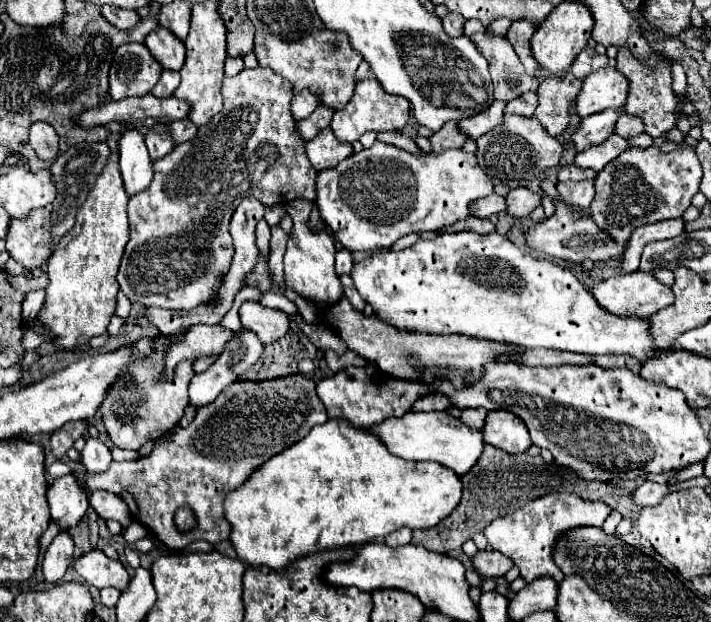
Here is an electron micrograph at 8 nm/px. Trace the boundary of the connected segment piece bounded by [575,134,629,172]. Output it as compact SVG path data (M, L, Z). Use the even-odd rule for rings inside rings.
M613 134L611 138L607 138L603 144L597 146L589 146L585 150L581 150L575 156L575 164L581 168L591 168L595 172L601 172L609 162L613 162L625 148L629 148L627 140Z

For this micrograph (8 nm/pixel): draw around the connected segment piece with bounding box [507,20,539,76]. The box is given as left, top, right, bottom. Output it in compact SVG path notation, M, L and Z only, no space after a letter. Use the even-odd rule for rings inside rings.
M519 20L519 22L513 22L513 26L511 26L509 32L507 32L507 38L511 40L517 56L521 58L525 70L527 70L531 76L535 76L535 70L539 68L539 64L535 62L535 58L533 58L533 54L531 54L531 36L533 36L535 30L537 30L535 24L531 24L531 22L527 22L527 20Z

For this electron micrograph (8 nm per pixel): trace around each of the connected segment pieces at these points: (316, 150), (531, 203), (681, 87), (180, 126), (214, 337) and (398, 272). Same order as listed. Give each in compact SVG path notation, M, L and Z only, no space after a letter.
M325 128L325 132L321 132L315 140L307 142L305 148L315 170L333 168L353 154L353 146L347 142L339 142L329 128Z
M513 188L507 196L507 214L515 218L529 216L537 206L541 206L541 196L529 192L527 188Z
M674 64L671 68L673 76L672 88L680 97L686 95L687 78L683 67L680 64Z
M189 118L175 120L175 122L171 122L171 124L169 124L169 128L171 128L171 134L173 134L175 144L187 142L187 140L191 140L191 138L197 134L197 126L195 126Z
M195 324L185 328L185 340L173 342L167 348L167 374L171 376L173 368L181 360L197 360L203 356L217 356L223 352L223 344L233 336L231 330L207 324Z
M455 232L455 234L441 234L435 240L417 240L413 246L401 250L401 252L391 252L391 250L383 250L383 252L375 252L369 258L365 258L363 262L357 262L351 270L351 278L355 282L355 288L359 290L361 298L365 302L369 302L375 310L377 316L387 318L389 324L397 326L399 330L413 330L413 332L425 332L425 334L465 334L465 336L475 336L475 338L487 338L487 340L495 340L495 342L507 342L507 344L515 344L521 348L555 348L555 350L569 350L569 352L579 352L579 354L625 354L631 358L637 358L639 362L647 362L651 358L657 358L661 352L667 352L663 348L657 348L653 344L651 338L651 322L649 320L641 320L641 318L619 318L619 316L611 316L609 312L603 312L603 308L599 308L599 304L595 304L595 298L589 294L589 290L573 276L571 270L553 264L551 260L543 260L543 258L535 258L529 252L521 252L513 242L509 242L505 236L491 232L487 236L475 234L475 232Z

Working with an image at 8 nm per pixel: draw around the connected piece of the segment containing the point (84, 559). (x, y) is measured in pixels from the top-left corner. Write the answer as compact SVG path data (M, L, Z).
M91 550L83 554L75 562L75 572L81 576L81 580L99 590L113 586L123 592L123 588L127 588L129 584L129 574L123 564L119 560L107 558L101 550Z

